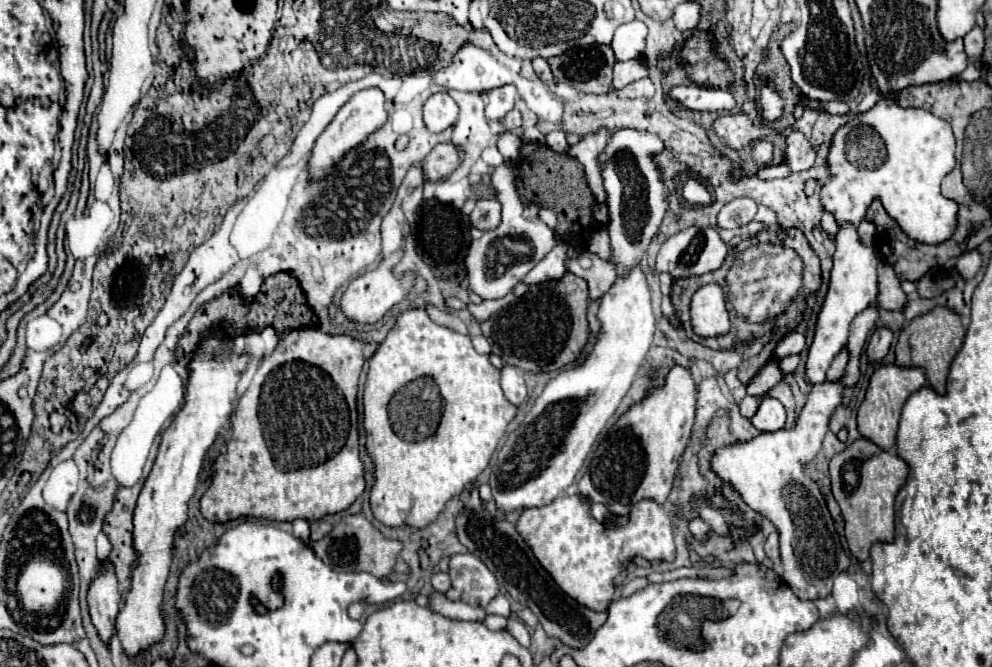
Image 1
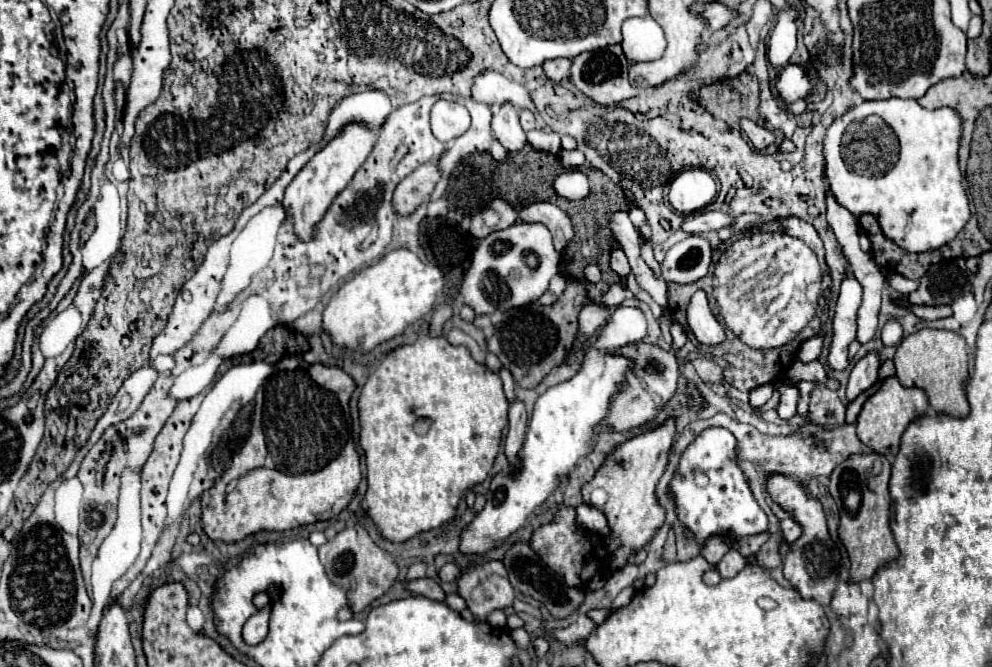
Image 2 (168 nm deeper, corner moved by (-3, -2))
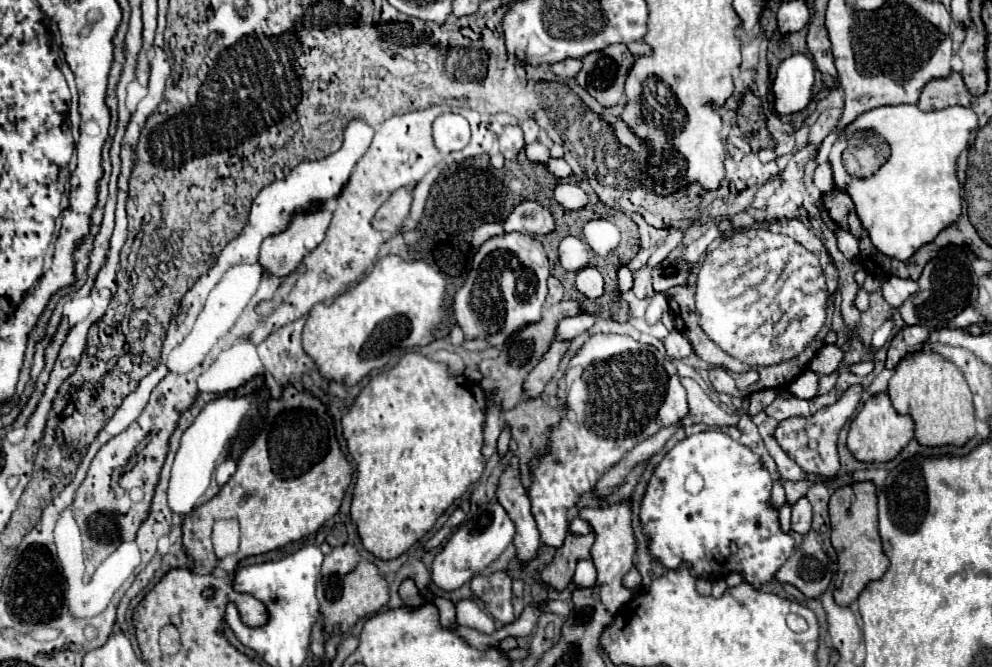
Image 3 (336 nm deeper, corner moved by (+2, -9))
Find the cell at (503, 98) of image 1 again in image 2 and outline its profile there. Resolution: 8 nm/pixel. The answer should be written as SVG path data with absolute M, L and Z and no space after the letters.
M503 104L493 114L493 132L509 152L519 152L527 144L527 136L519 124L519 112L511 104Z

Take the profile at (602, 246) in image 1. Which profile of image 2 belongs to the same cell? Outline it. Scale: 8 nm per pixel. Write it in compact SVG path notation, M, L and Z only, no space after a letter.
M617 248L617 250L611 252L611 268L613 268L621 278L625 278L625 276L631 272L629 262L627 262L627 256L625 256L625 252L623 252L621 248Z

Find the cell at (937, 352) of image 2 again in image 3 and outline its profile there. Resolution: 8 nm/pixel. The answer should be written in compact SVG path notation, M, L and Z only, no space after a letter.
M920 349L902 357L890 379L888 395L898 413L912 415L916 423L916 439L920 445L964 445L976 433L972 393L964 373L936 351Z

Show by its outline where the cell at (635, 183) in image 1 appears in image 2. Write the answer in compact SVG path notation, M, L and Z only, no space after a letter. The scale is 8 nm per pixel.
M615 284L615 286L609 288L609 292L603 294L601 304L603 304L605 308L617 308L617 306L619 306L623 300L627 300L627 298L633 298L633 294L631 294L623 284Z

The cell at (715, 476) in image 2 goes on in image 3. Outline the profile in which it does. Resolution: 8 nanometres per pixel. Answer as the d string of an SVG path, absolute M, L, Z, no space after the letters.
M704 431L682 439L656 467L642 501L640 519L644 533L650 535L648 551L668 569L676 569L680 561L688 561L692 573L698 577L708 573L724 577L732 571L740 571L754 587L764 585L794 551L794 539L780 529L778 511L768 507L770 489L772 477L762 467L758 455L730 435L722 431Z

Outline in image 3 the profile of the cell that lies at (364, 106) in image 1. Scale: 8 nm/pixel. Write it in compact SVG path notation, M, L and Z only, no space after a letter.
M322 201L318 207L310 207L304 211L298 211L290 217L288 227L276 235L270 235L264 239L262 247L260 247L260 263L264 267L264 271L270 271L274 275L288 275L296 269L296 265L300 265L300 261L322 243L324 233L328 229L332 221L332 209L330 209L330 201Z

